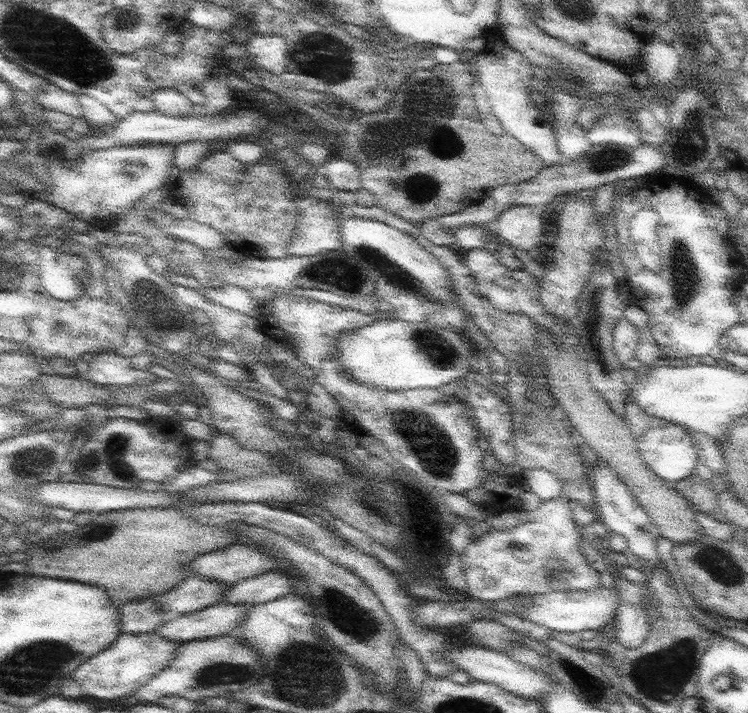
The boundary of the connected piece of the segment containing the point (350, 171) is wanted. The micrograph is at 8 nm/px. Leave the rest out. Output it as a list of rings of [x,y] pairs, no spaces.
[[[330,157],[321,166],[321,172],[328,178],[333,190],[345,190],[355,193],[362,189],[361,170],[352,160]]]

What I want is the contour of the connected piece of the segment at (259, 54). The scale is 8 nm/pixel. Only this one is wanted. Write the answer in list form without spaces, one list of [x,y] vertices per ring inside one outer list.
[[[255,34],[248,42],[250,56],[260,64],[260,68],[266,68],[268,72],[280,76],[288,68],[287,40],[279,34]]]

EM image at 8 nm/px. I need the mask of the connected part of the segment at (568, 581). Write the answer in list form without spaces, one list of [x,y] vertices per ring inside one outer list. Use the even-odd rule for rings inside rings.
[[[562,494],[552,500],[545,500],[534,511],[527,512],[528,520],[524,524],[516,525],[508,531],[491,529],[488,533],[478,537],[468,544],[461,554],[467,578],[467,592],[474,598],[483,601],[496,602],[514,595],[524,594],[533,596],[548,591],[590,590],[602,587],[608,580],[596,572],[585,556],[579,550],[581,531],[571,507],[571,498]]]

